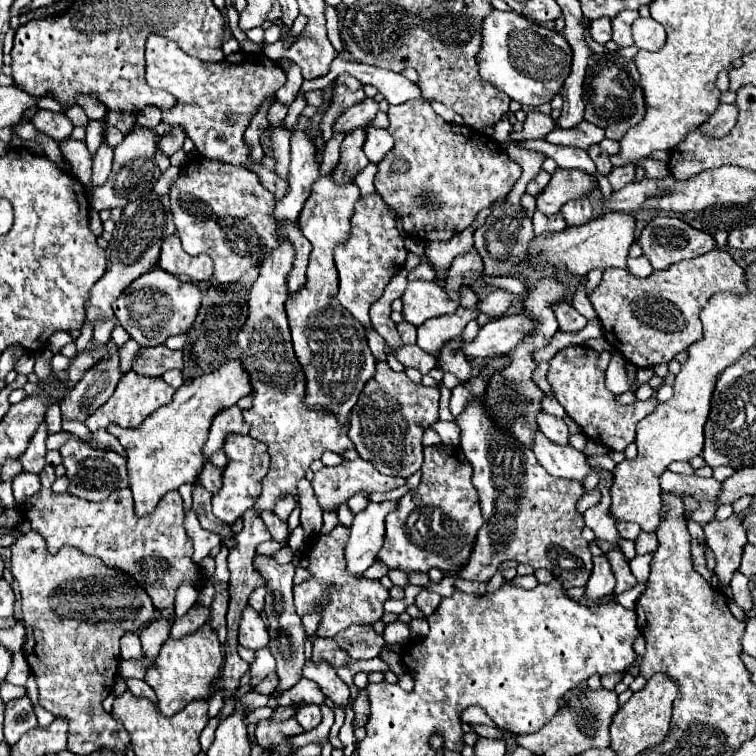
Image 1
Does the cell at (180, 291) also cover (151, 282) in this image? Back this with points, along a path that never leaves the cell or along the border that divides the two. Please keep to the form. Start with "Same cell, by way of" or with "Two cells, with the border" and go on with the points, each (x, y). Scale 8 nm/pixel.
Same cell, by way of (167, 285)

